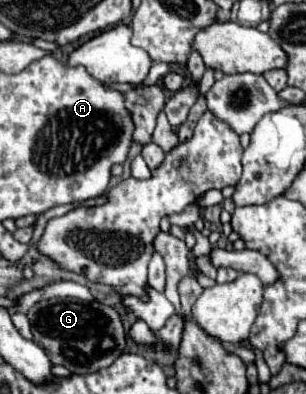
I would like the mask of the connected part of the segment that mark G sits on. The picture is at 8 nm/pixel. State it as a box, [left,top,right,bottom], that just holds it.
[27,297,125,373]

